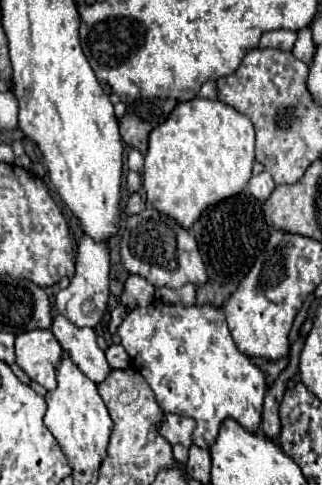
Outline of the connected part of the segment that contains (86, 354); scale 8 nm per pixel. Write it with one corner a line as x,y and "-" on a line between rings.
56,316
52,322
54,336
62,344
62,348
70,354
72,362
92,380
102,382
110,374
110,366
106,362
104,352
96,344
96,334
92,328
78,328
64,316

